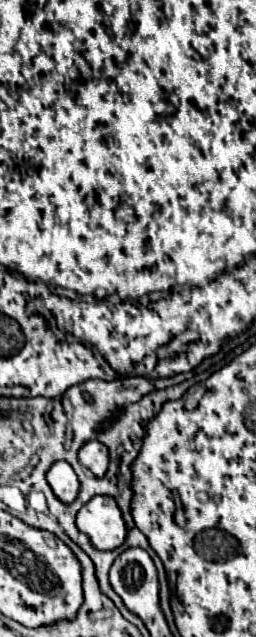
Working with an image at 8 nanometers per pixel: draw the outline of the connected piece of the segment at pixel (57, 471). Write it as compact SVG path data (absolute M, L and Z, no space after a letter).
M54 462L52 468L48 470L46 478L48 478L48 484L52 486L54 494L62 502L70 504L76 500L76 496L80 492L80 480L68 462Z

